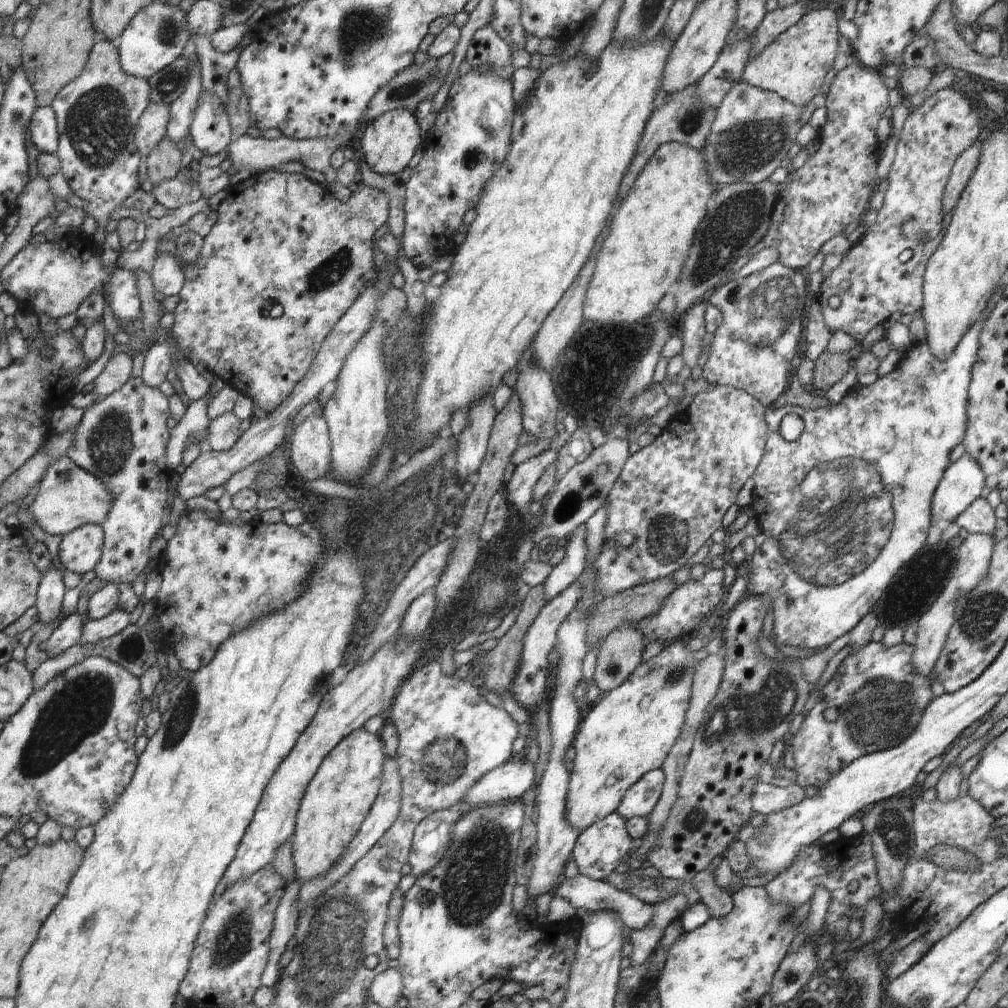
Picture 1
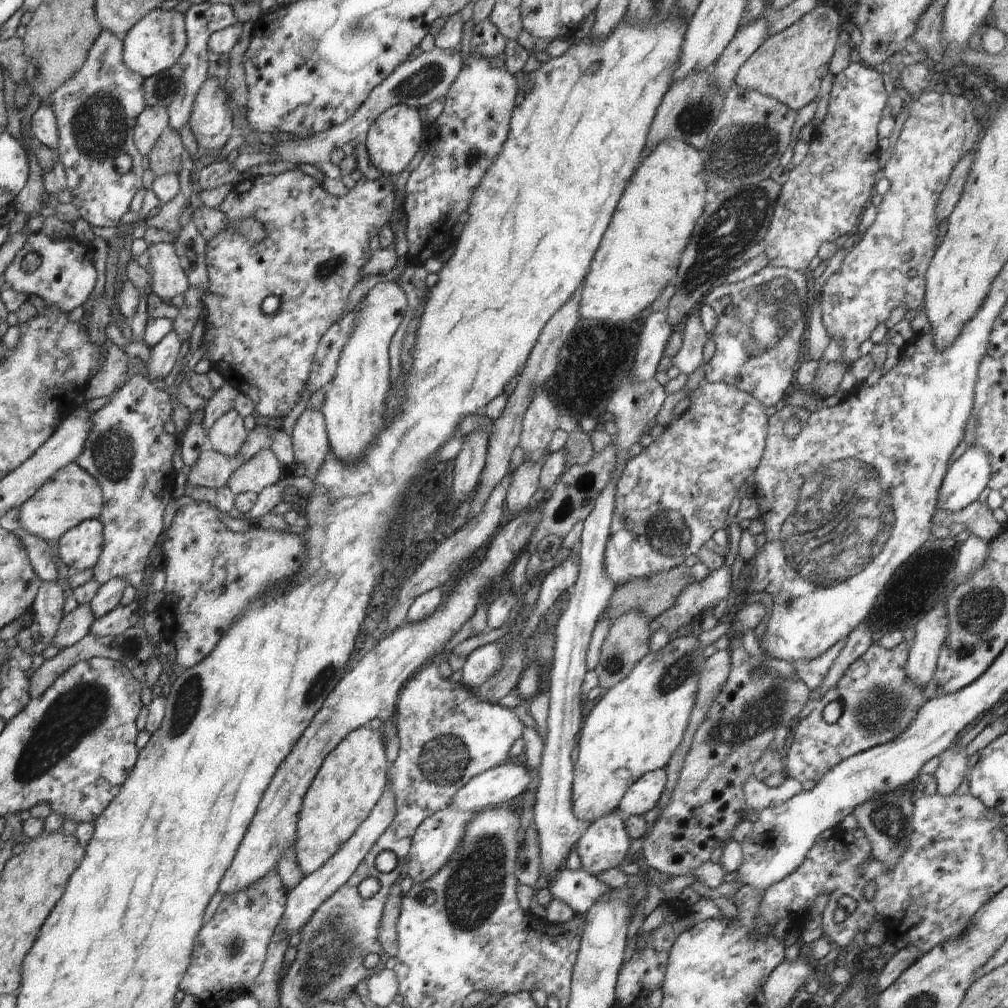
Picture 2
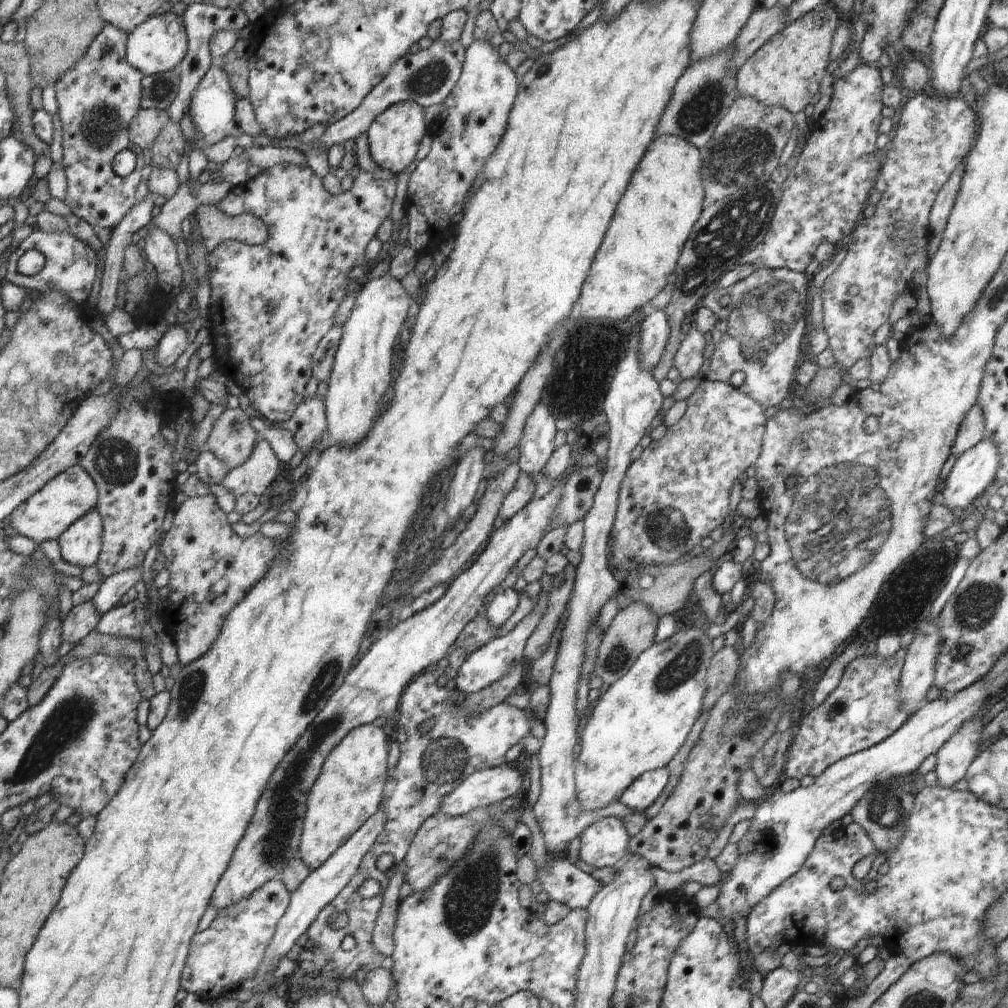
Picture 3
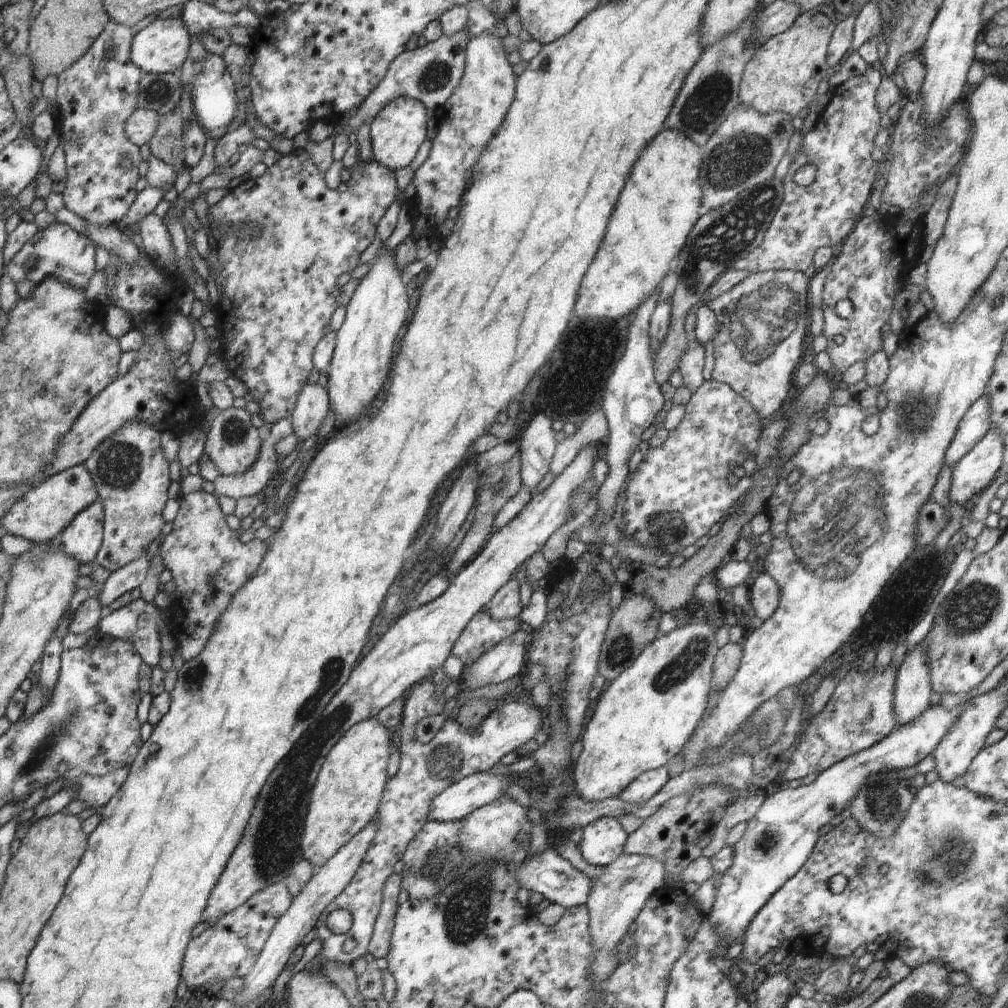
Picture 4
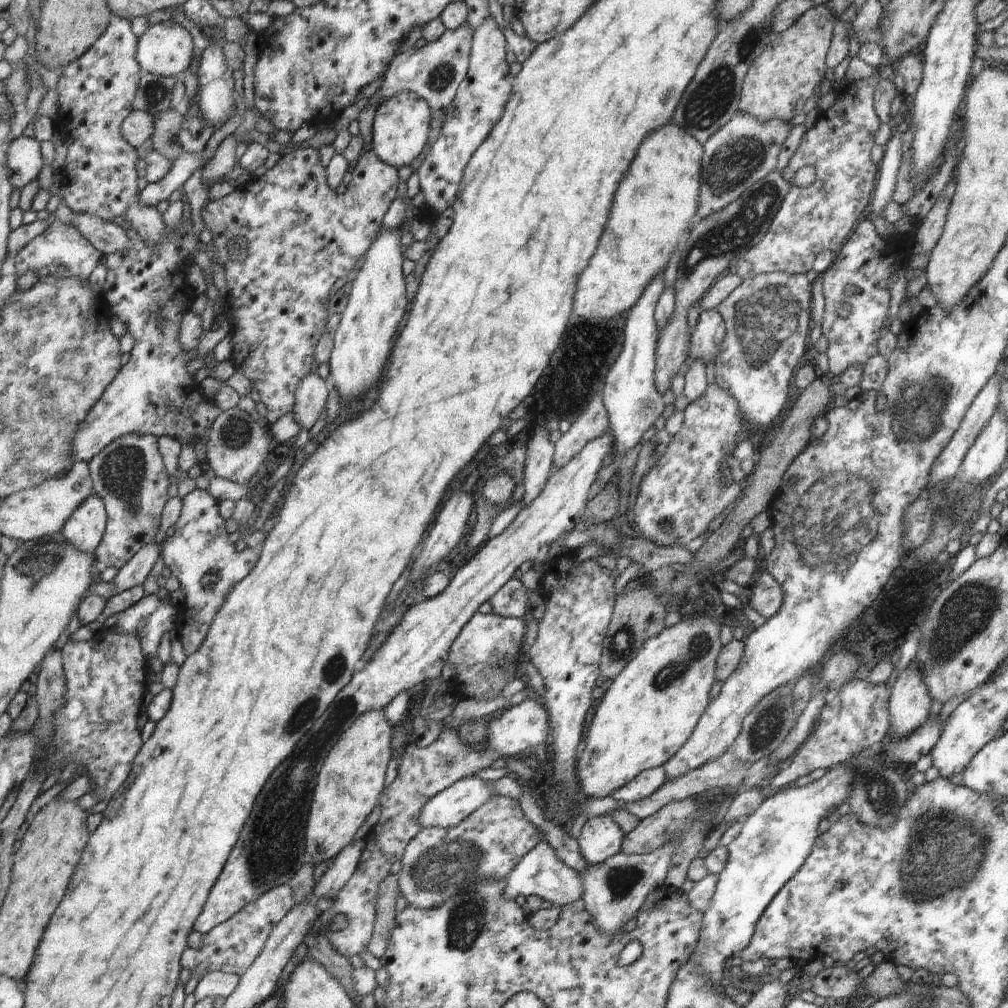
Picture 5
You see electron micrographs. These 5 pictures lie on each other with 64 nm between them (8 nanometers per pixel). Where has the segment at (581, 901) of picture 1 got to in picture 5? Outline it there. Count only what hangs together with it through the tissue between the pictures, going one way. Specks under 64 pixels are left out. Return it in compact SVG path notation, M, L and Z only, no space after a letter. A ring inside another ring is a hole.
M542 840L526 854L521 862L510 872L505 882L502 897L506 901L515 901L518 896L538 896L544 901L550 901L553 906L562 908L569 903L581 900L583 887L579 874L570 869L556 857L556 852L546 840Z

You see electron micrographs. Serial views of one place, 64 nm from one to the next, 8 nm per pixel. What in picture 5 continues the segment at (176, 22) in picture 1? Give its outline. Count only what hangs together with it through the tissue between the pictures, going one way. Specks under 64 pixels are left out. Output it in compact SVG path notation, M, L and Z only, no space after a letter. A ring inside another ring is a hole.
M172 20L150 26L139 38L136 61L155 76L181 79L193 62L191 35Z

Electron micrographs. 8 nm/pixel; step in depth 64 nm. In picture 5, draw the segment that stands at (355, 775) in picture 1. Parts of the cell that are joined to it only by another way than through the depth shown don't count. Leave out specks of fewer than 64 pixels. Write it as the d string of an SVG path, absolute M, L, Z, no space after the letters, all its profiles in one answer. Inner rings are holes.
M371 709L358 716L332 745L318 774L305 835L305 850L314 866L335 858L349 846L357 830L379 804L387 766L394 754L391 743L395 727L390 725L383 710Z

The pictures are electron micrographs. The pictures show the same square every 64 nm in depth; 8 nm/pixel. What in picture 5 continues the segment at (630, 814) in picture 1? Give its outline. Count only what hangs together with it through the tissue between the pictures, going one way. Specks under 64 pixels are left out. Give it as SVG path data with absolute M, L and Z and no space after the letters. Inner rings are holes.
M662 767L647 769L625 786L615 789L608 797L620 803L634 803L654 795L666 780Z

